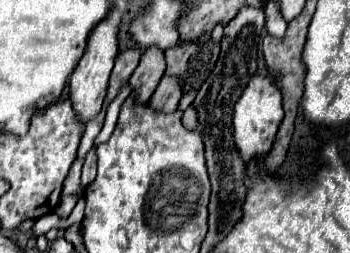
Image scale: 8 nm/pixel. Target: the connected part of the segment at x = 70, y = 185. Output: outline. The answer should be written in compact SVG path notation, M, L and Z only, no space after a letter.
M76 158L72 168L70 168L70 172L68 172L68 178L64 180L62 194L74 194L76 198L82 198L82 192L84 192L84 186L80 184L82 166L84 166L84 158Z

